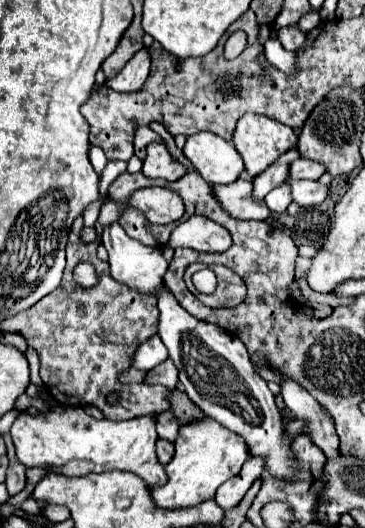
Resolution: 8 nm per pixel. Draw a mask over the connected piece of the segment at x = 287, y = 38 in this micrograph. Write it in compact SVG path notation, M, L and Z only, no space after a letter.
M286 26L286 28L280 30L278 40L282 42L282 46L284 46L286 50L298 50L298 48L304 46L306 34L302 34L302 32L298 30L298 26Z

